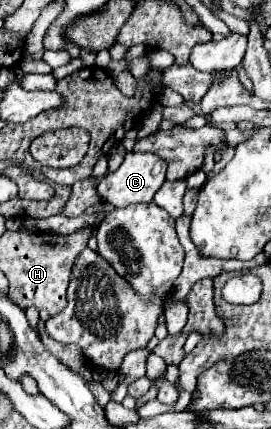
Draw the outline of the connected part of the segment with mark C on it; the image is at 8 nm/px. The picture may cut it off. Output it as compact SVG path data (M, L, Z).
M127 153L123 165L115 173L109 173L101 179L101 183L97 185L97 195L113 207L151 203L153 195L165 181L165 169L167 163L161 157L155 157L153 153Z

